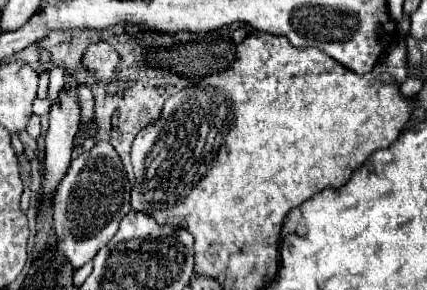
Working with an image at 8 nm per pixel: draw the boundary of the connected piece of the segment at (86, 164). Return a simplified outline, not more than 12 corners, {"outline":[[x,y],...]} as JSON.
{"outline":[[109,142],[73,158],[53,202],[81,268],[115,236],[131,184]]}

